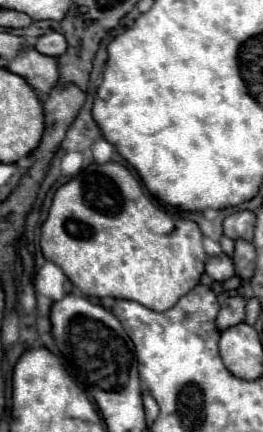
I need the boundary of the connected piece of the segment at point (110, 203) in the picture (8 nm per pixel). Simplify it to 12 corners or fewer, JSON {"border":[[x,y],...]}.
{"border":[[93,164],[55,192],[43,256],[85,296],[169,310],[203,234]]}

